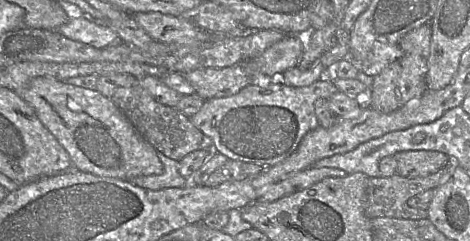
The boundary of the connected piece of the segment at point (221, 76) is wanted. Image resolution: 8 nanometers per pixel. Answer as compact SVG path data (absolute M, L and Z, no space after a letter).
M244 63L225 68L205 67L185 73L195 93L204 100L237 94L252 84L252 78L244 71Z

